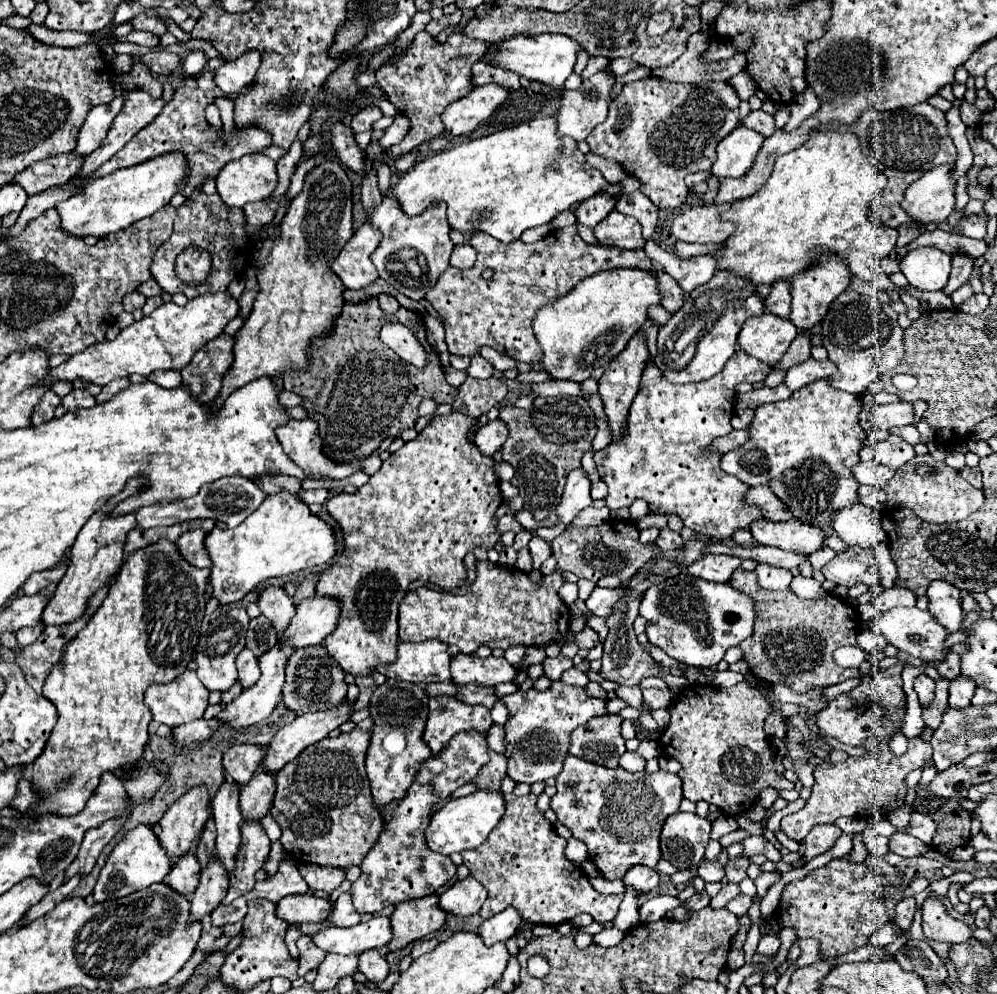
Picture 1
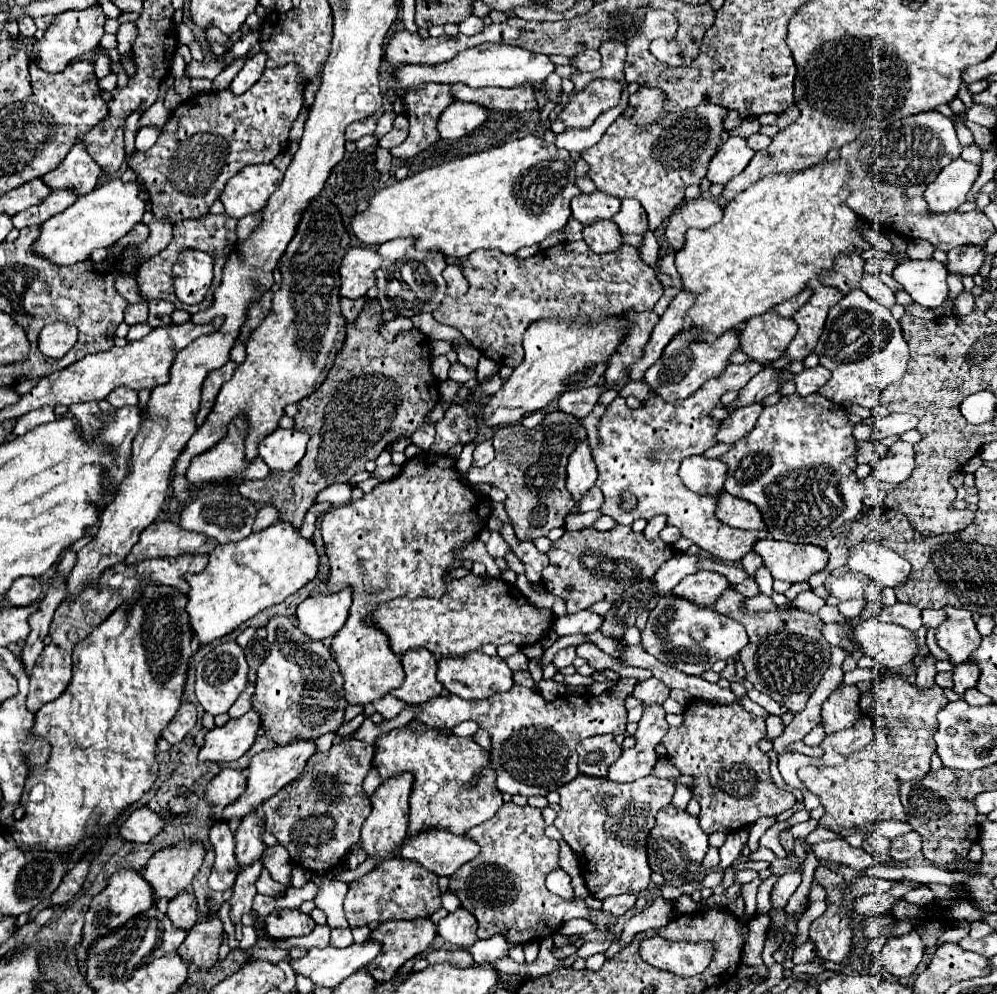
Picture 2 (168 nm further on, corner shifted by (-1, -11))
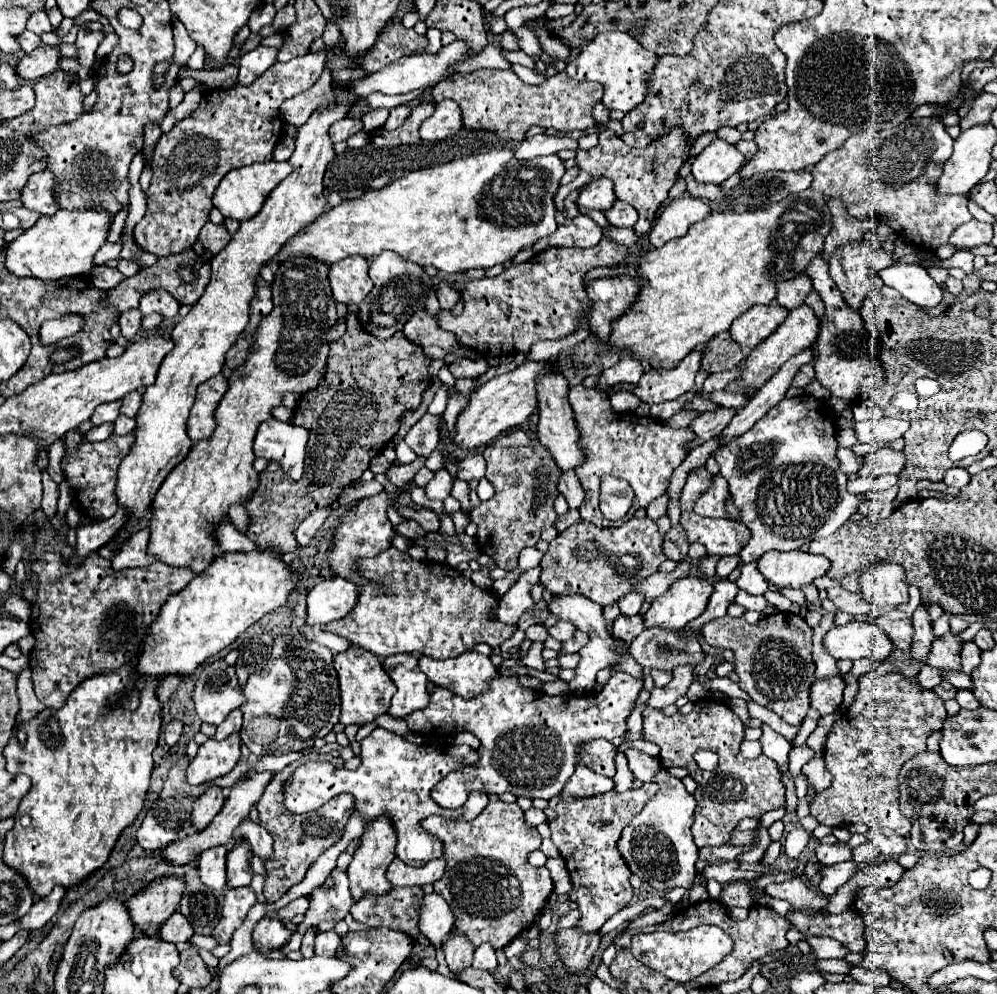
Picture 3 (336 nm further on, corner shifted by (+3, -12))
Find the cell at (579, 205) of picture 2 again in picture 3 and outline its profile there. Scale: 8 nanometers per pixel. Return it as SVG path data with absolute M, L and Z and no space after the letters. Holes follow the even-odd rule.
M597 178L597 180L593 180L591 184L587 184L583 188L583 192L579 194L577 206L607 210L607 208L613 206L615 200L617 200L617 196L613 192L613 182L605 180L605 178Z

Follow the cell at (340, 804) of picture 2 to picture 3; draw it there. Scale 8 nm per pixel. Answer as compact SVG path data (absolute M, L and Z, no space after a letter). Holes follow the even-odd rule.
M305 754L299 760L295 760L293 764L289 764L287 768L283 768L281 772L277 772L271 782L267 784L261 800L257 802L257 810L259 810L259 824L273 836L273 856L265 860L265 888L263 888L263 896L267 904L277 902L291 886L299 884L305 878L307 868L335 842L341 840L343 832L345 832L345 824L349 820L349 816L353 814L353 796L349 794L341 794L333 800L329 800L327 804L323 804L317 812L311 812L309 816L295 816L285 812L285 806L281 804L281 784L295 772L295 768L301 762L307 760L329 760L333 765L341 767L343 760L331 758L331 756L321 756L321 754Z

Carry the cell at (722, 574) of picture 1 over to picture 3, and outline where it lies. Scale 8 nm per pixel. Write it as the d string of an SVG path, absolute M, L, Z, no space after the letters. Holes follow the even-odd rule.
M699 576L673 582L669 590L655 598L643 614L645 628L659 626L669 632L681 630L689 620L701 616L711 592L713 584Z

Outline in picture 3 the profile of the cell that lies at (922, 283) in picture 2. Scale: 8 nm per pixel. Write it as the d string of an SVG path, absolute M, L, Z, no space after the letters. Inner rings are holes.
M893 264L879 272L885 286L895 288L903 298L923 308L935 308L941 298L941 286L919 264Z

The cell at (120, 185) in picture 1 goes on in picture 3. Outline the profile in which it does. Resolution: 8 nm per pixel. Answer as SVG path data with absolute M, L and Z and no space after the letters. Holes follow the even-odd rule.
M59 210L53 218L41 216L33 228L25 230L19 238L7 244L5 266L15 276L31 276L45 282L89 274L93 270L93 256L103 246L103 242L107 242L109 224L109 214L97 210Z

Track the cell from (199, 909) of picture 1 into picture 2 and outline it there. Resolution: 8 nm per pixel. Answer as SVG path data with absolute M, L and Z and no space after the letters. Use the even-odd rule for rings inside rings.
M209 917L205 921L195 923L189 929L187 939L179 947L179 953L183 959L189 959L199 969L213 967L213 963L217 961L217 955L219 955L221 939L223 939L221 919Z

